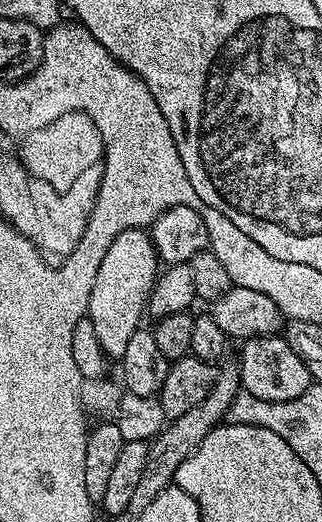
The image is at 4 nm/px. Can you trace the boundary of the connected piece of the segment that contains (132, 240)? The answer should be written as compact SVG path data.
M134 227L122 231L109 245L109 253L105 253L105 261L101 261L101 269L97 269L97 281L93 281L93 289L89 297L86 318L93 321L93 329L97 329L97 339L101 341L101 349L109 357L121 357L125 348L133 338L133 333L140 330L142 319L145 319L147 299L159 277L161 262L157 245L146 230Z

